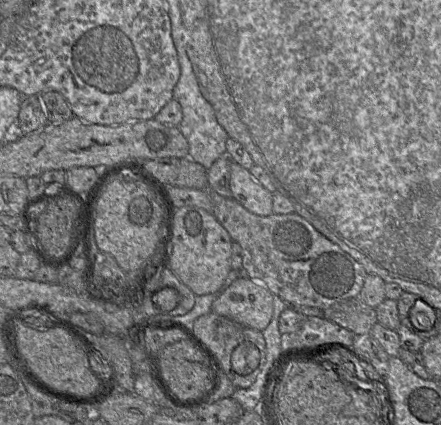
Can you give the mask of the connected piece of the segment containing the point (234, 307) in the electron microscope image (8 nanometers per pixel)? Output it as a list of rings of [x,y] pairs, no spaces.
[[[237,278],[211,306],[211,311],[245,327],[263,331],[274,313],[274,295],[250,278]]]

